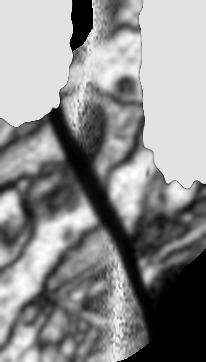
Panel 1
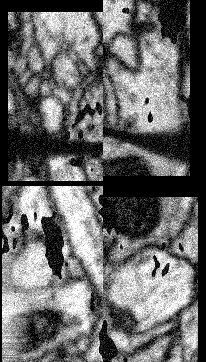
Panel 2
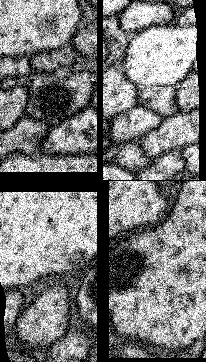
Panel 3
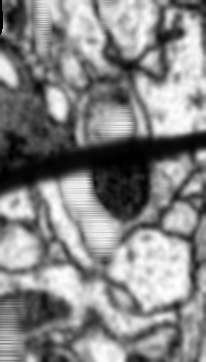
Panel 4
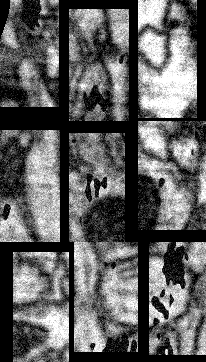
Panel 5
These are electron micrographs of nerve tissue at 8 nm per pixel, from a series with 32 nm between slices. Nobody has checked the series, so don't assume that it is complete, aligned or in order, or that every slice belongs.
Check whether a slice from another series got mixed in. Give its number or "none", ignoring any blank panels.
3

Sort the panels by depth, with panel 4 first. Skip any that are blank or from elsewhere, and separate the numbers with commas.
4, 2, 5, 1

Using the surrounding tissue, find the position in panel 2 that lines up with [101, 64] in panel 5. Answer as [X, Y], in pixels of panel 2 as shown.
[100, 80]

